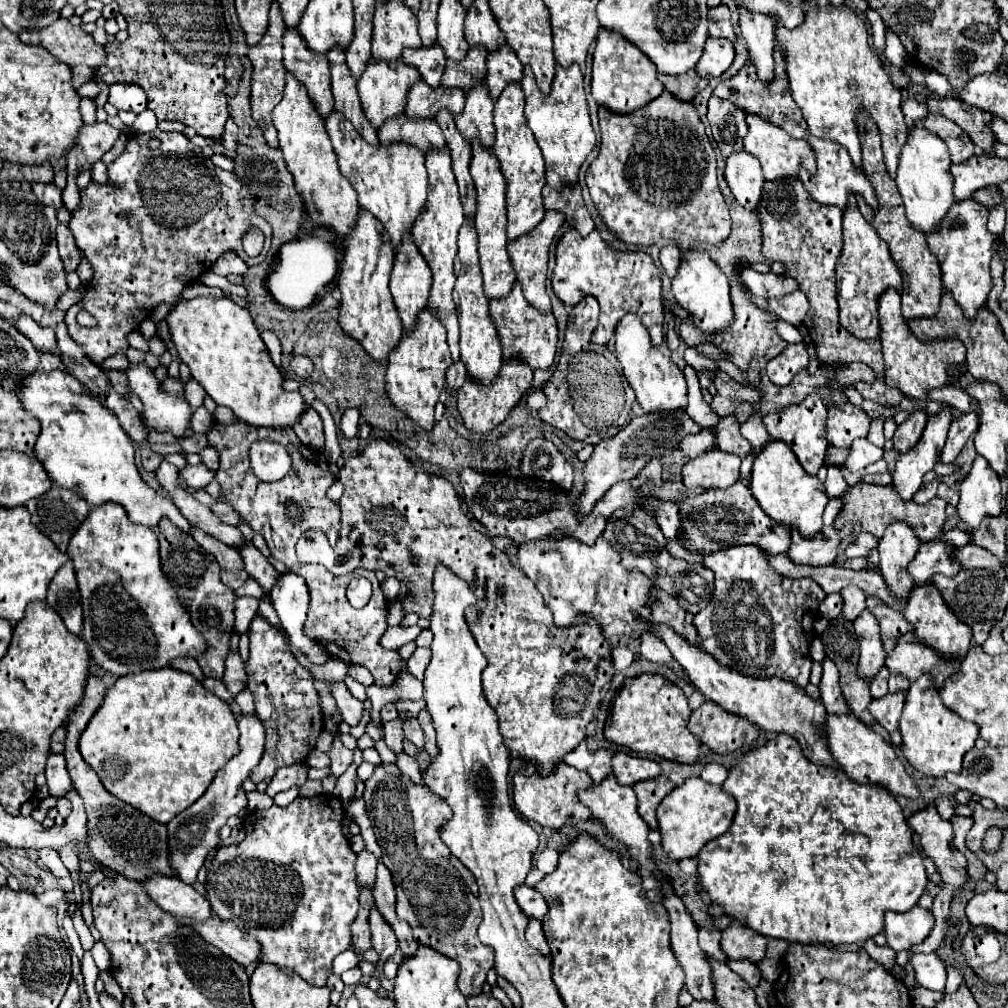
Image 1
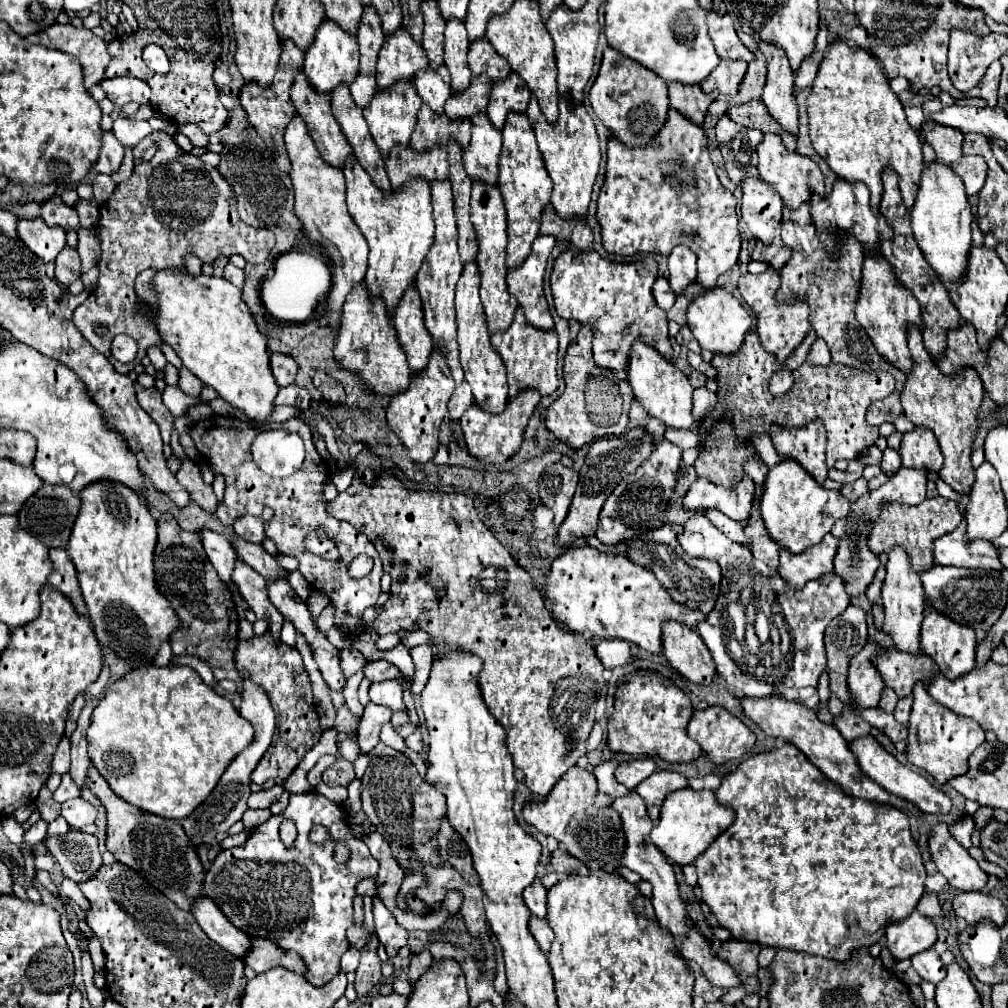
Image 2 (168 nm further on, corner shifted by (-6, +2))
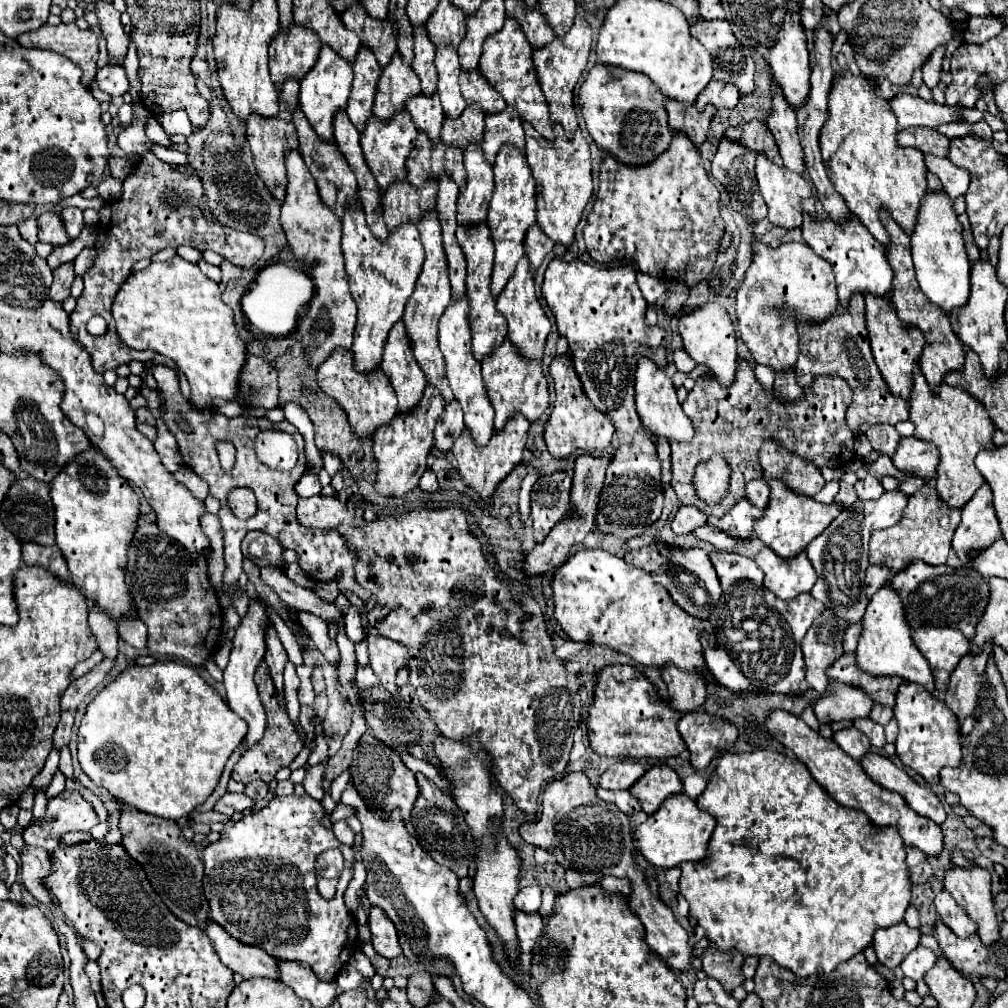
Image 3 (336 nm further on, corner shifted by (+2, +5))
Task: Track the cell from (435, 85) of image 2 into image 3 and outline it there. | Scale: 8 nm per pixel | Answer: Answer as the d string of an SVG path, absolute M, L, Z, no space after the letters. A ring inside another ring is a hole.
M424 93L412 95L406 103L406 109L412 115L414 125L420 131L426 131L432 141L440 139L440 127L442 127L442 121L444 121L444 111L442 111L438 93L430 95L430 97L424 95Z

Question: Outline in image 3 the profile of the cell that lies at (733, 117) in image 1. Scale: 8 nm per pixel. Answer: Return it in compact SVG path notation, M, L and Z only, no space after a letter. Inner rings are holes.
M722 137L720 143L718 143L718 151L716 151L714 159L712 159L712 175L726 187L734 211L738 211L744 217L750 217L754 221L760 221L760 219L766 217L768 209L766 209L764 199L760 197L760 189L756 185L754 161L756 161L756 153L752 153L752 149L748 149L742 143L730 141L728 137Z

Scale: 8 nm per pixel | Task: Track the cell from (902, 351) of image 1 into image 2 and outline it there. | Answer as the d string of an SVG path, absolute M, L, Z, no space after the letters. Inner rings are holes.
M908 328L908 348L914 358L914 368L908 374L904 392L900 394L904 414L914 426L930 428L934 432L944 454L944 466L938 472L940 478L946 484L950 484L958 494L968 496L976 480L976 472L970 464L970 454L982 422L982 416L980 416L980 406L984 400L982 380L972 368L966 368L966 372L960 372L958 376L942 374L936 368L936 362L932 360L932 356L926 352L920 340L918 328Z

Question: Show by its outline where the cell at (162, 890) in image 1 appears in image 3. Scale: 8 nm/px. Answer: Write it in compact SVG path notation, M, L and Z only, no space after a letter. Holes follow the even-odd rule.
M212 919L208 921L204 929L222 959L226 967L230 967L234 973L240 973L244 979L250 977L274 977L276 975L276 959L272 959L264 949L256 945L244 945L230 933L224 933L220 925L216 925Z

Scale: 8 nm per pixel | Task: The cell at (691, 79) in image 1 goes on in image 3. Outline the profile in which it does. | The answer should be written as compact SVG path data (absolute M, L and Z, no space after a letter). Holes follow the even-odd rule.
M666 99L664 103L668 117L670 117L670 129L686 133L694 145L702 145L712 121L712 115L716 113L714 107L708 107L704 111L698 111L694 105L684 105L676 99Z

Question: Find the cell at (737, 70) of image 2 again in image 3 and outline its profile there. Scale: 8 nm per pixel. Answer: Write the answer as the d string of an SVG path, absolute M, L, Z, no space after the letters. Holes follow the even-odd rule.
M712 79L700 93L700 97L696 99L696 109L704 109L706 105L714 105L714 107L734 107L738 103L738 87L734 83L724 83L718 79Z

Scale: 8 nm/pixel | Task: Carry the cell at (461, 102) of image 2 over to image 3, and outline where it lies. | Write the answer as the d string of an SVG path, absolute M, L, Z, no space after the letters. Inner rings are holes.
M468 105L458 119L444 119L442 141L466 149L470 143L480 143L484 135L484 111L480 105Z

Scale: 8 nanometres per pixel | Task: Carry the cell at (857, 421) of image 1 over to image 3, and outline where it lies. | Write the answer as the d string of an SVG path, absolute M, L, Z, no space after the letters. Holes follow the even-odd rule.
M738 359L736 377L732 385L728 385L726 395L716 377L704 375L696 381L694 389L682 403L684 413L694 423L694 439L690 443L672 441L674 475L670 485L676 489L682 505L696 505L704 509L706 515L722 517L728 511L726 497L718 505L706 505L696 495L696 489L692 485L692 471L698 467L698 463L708 461L712 453L722 453L732 469L730 485L740 495L742 481L746 481L744 477L740 477L740 441L746 441L752 435L772 437L784 447L800 451L802 457L812 459L816 467L844 467L854 459L854 433L846 425L846 409L852 403L852 397L854 393L844 379L834 375L816 375L812 385L804 389L802 397L794 401L782 401L774 391L766 391L758 383L754 369L746 359Z

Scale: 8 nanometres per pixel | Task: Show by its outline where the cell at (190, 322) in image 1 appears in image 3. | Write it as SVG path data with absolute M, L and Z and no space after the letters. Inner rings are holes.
M176 255L170 261L150 263L146 269L132 273L116 293L114 305L112 305L112 315L114 315L116 331L120 339L132 349L154 349L174 359L190 383L190 389L192 389L190 401L196 407L210 407L212 399L228 399L228 401L236 399L236 393L240 391L240 373L248 357L246 345L236 331L238 327L234 323L234 313L222 301L220 295L222 293L218 283L208 279L198 269L198 265Z

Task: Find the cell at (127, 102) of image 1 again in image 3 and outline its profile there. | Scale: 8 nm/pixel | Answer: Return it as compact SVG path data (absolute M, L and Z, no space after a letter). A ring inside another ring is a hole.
M120 65L102 67L96 75L96 83L98 83L98 89L108 95L124 95L130 91L128 75L126 75L124 67L120 67Z

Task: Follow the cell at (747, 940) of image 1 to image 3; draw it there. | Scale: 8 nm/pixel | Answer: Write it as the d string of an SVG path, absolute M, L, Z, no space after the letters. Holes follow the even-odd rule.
M710 945L702 953L702 969L706 971L708 977L718 979L726 993L732 993L746 979L742 973L742 961L744 961L744 955L736 949L724 953L718 947Z

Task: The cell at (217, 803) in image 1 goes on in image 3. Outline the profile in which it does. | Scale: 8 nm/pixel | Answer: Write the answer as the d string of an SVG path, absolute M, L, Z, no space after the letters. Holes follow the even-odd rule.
M252 601L248 615L236 627L234 647L232 647L232 653L230 653L228 667L224 669L224 687L226 687L226 695L228 695L228 705L250 727L248 729L248 735L242 741L242 747L244 749L250 749L252 745L256 745L264 737L264 731L266 731L266 711L264 711L264 705L262 705L262 701L258 697L258 689L256 689L256 683L254 683L254 671L256 671L258 663L262 661L262 657L266 653L264 625L268 625L268 617L264 613L264 603ZM254 629L256 629L256 633L254 633Z

